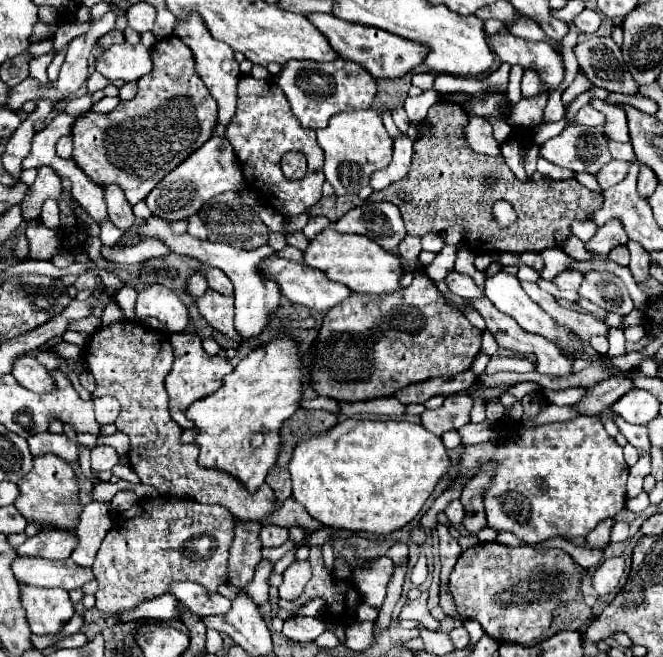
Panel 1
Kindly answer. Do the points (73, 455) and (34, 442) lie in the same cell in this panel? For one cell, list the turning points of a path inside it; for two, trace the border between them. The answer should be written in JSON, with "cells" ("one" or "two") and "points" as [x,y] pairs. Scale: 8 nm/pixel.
{"cells":"one","points":[[55,440]]}

